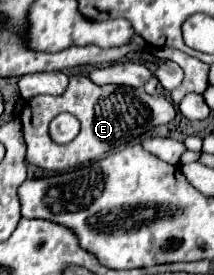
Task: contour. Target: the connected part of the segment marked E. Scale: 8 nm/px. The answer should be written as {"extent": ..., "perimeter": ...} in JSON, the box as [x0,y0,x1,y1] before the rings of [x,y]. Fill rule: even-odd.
{"extent":[21,76,175,172],"perimeter":[[[77,76],[69,82],[63,96],[35,96],[21,110],[21,120],[25,122],[23,134],[27,144],[27,162],[45,170],[65,172],[89,160],[99,160],[107,152],[129,144],[151,128],[169,124],[173,118],[175,106],[163,96],[149,96],[143,88],[131,86],[97,86],[87,76]],[[61,112],[69,112],[81,122],[77,138],[69,144],[55,144],[47,132],[49,120]]]}

